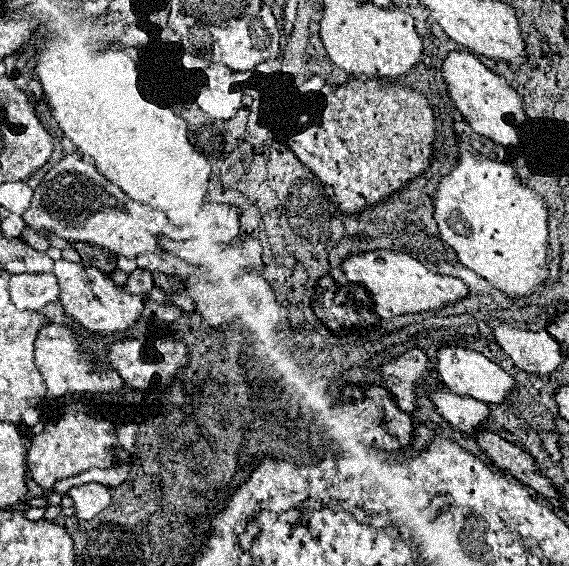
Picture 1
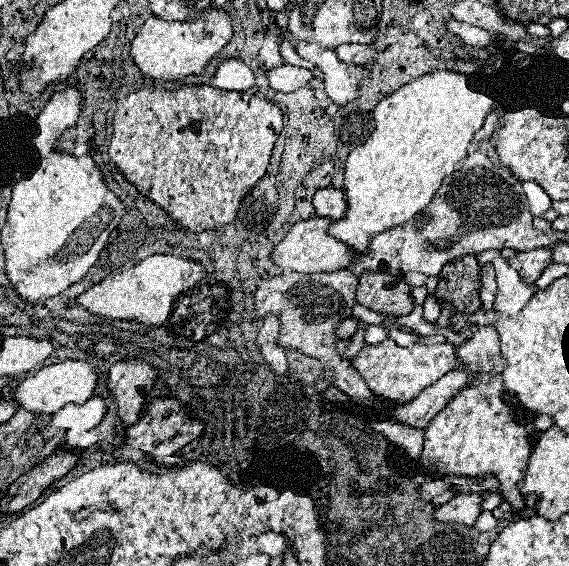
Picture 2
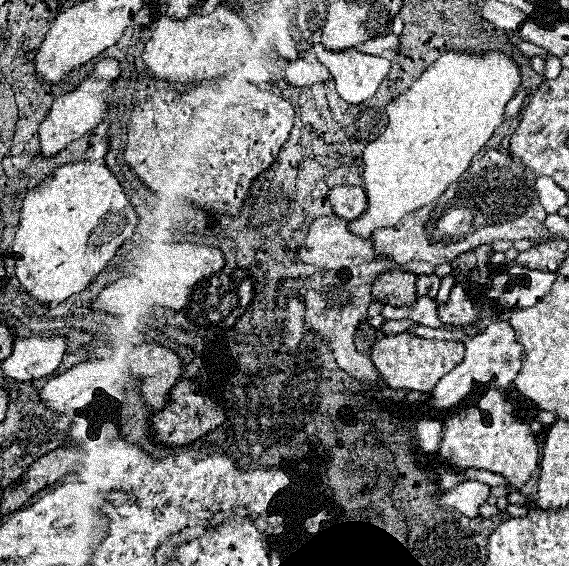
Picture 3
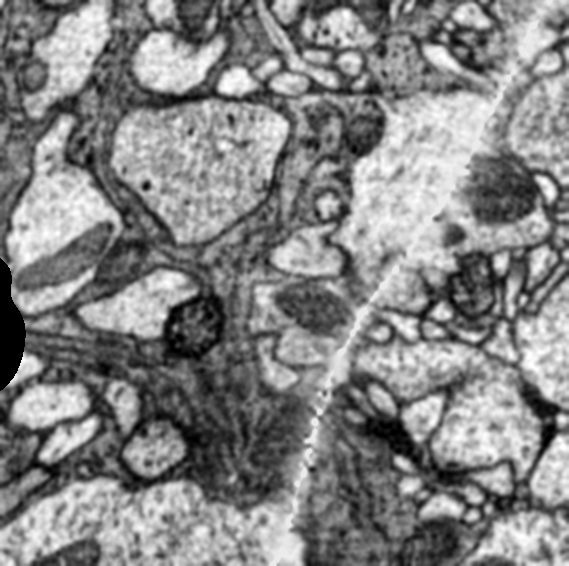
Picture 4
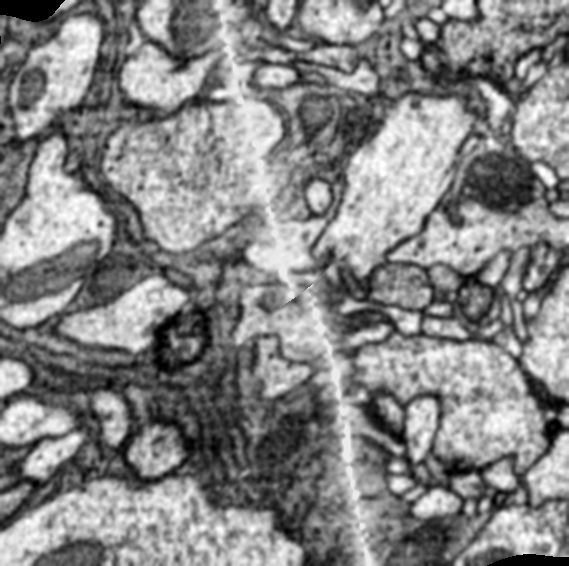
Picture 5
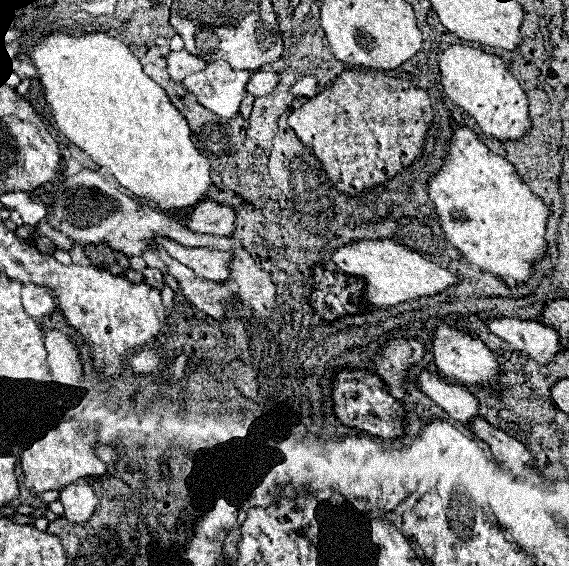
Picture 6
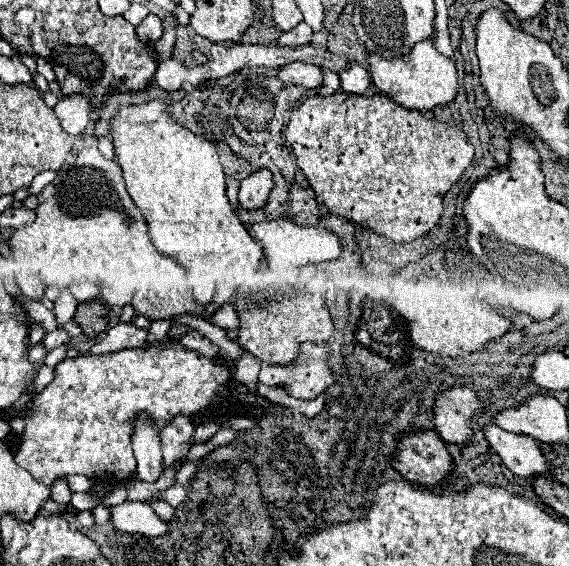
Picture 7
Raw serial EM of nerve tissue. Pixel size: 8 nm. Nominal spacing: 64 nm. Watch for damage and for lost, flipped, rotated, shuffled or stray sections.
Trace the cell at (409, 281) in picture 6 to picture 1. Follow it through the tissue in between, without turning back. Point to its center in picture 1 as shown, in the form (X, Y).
(396, 283)

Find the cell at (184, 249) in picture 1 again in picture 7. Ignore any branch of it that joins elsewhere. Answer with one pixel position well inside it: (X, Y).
(285, 246)

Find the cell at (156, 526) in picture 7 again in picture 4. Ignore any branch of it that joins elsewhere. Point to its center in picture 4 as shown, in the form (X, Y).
(444, 506)

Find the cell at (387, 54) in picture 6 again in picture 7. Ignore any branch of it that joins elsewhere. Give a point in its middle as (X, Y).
(420, 81)

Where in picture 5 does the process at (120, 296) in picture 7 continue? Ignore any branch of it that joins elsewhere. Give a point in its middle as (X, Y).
(444, 279)

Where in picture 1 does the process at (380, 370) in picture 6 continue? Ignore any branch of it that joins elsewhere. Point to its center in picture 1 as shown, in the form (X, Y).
(399, 375)

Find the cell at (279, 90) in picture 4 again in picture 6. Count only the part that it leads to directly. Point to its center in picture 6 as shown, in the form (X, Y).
(260, 84)

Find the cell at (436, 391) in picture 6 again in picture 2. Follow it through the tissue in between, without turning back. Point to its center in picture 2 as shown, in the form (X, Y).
(73, 421)

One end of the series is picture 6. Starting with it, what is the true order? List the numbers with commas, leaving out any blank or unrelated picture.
6, 1, 3, 2, 4, 5, 7

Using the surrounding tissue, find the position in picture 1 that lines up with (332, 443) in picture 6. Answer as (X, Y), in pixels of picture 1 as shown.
(323, 431)

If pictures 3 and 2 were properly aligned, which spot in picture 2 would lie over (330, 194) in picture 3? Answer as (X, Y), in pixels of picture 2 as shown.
(317, 199)

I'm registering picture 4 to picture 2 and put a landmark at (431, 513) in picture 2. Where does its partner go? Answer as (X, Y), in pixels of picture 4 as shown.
(424, 505)

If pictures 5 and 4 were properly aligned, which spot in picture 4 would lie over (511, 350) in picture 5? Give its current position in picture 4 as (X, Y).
(508, 356)

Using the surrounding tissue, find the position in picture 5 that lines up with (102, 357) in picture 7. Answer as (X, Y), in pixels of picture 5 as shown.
(464, 346)

